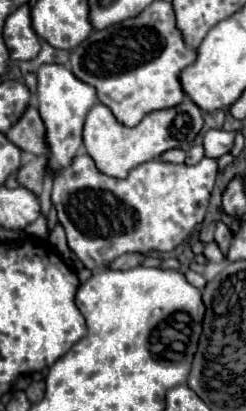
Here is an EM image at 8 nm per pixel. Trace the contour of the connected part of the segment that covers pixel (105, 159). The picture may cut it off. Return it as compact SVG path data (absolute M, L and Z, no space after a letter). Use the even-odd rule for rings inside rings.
M185 98L179 106L169 108L169 110L157 110L147 114L135 128L127 128L123 124L119 124L111 110L103 104L95 104L85 120L85 128L83 128L83 144L87 154L93 158L93 162L97 164L99 172L119 178L123 180L125 176L129 176L129 172L133 168L137 168L137 164L149 162L157 156L161 156L167 150L173 148L181 148L187 150L193 140L197 138L197 134L201 132L203 126L203 116L199 106L195 106L189 98Z

